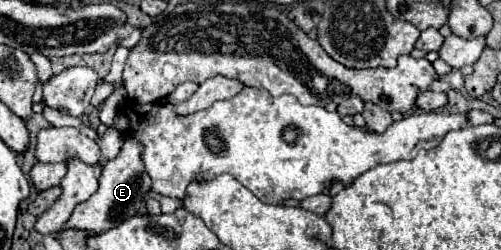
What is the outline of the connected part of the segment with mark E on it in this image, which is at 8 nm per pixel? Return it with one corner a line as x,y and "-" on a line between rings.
132,136
124,138
124,144
118,156
112,160
106,160
102,166
98,192
74,208
70,220
64,224
64,230
84,230
90,234
100,234
100,232
108,232
110,228
120,226
124,220
130,220
132,216
138,214
148,192
152,190
152,178
146,172
142,150
144,146
140,140

